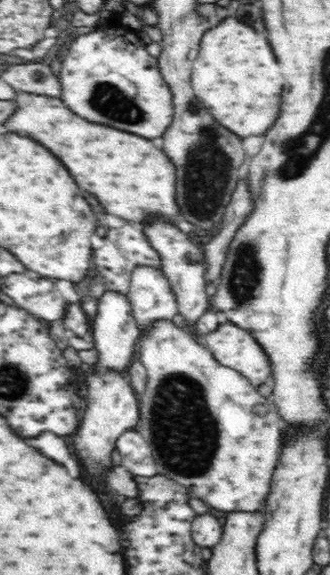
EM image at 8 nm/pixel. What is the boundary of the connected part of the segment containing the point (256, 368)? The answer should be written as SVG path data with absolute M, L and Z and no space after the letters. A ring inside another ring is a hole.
M227 320L201 339L216 361L237 370L252 385L258 387L267 382L271 373L267 354L247 330Z

